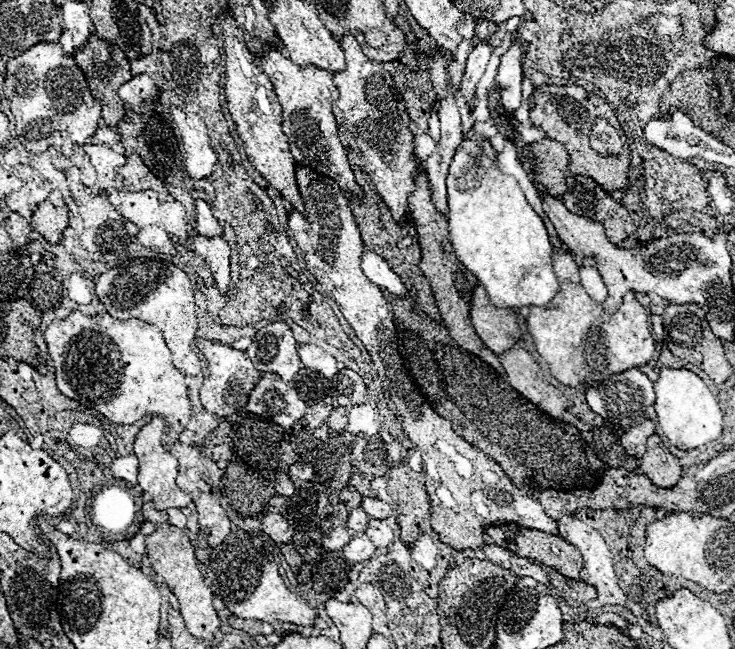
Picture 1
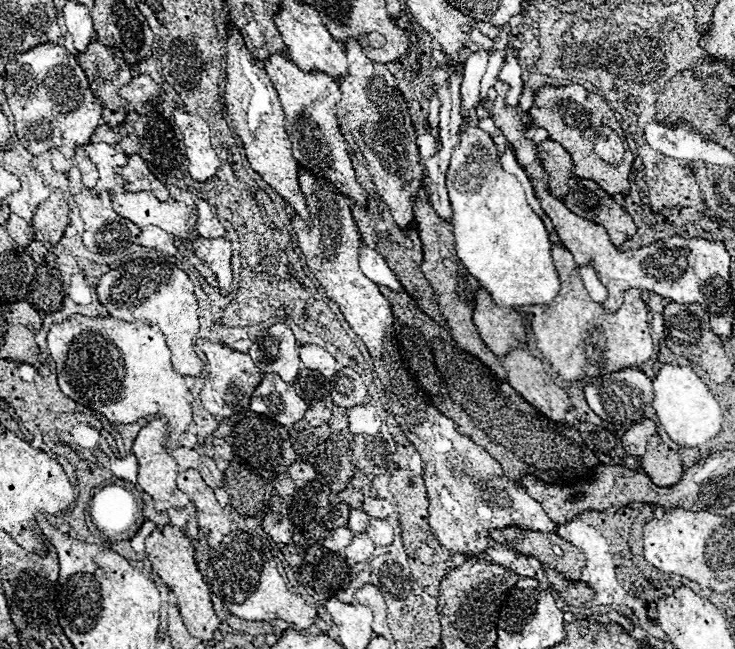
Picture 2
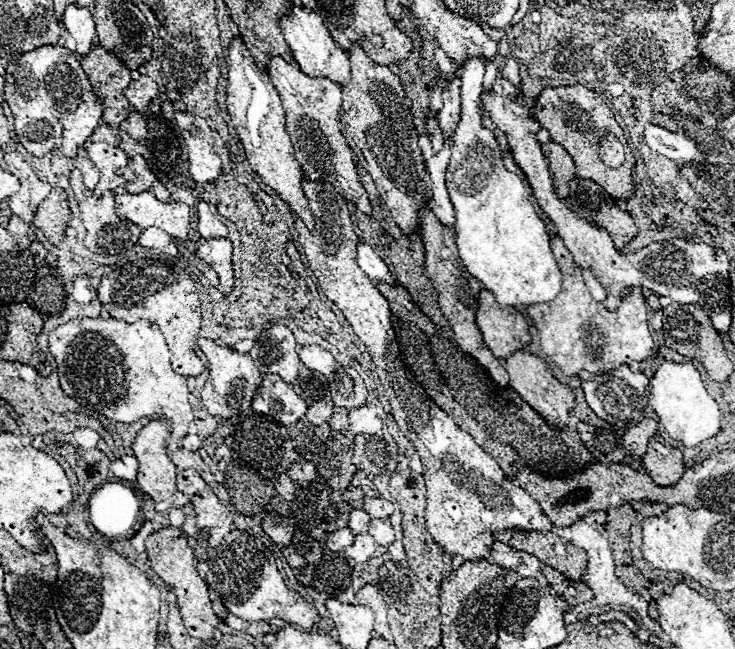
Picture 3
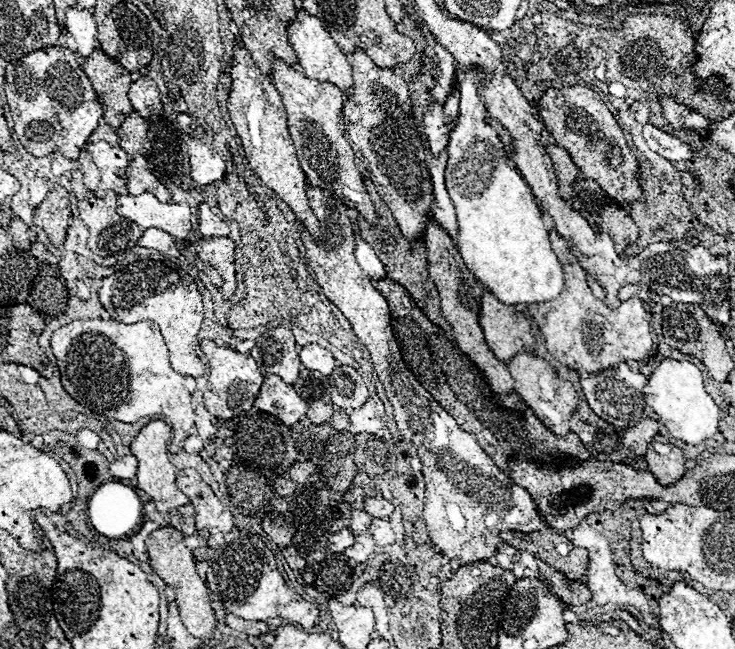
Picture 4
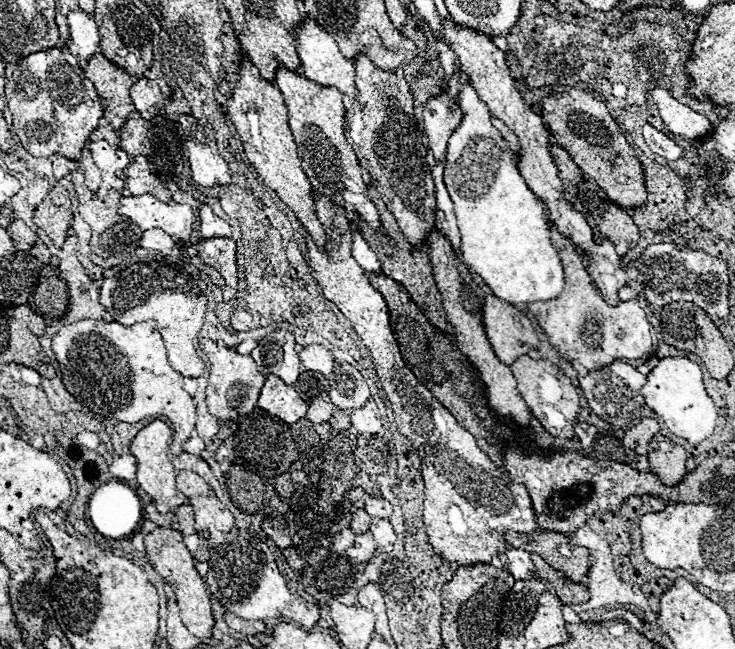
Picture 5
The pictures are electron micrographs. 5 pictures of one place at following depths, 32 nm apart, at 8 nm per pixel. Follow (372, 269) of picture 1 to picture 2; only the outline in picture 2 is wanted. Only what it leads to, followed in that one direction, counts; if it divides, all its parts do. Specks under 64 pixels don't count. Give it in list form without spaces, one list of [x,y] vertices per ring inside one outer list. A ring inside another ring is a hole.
[[[366,244],[360,246],[360,270],[378,286],[388,286],[390,290],[400,290],[402,284],[398,282],[398,278],[392,274],[392,270],[388,268],[388,264]]]

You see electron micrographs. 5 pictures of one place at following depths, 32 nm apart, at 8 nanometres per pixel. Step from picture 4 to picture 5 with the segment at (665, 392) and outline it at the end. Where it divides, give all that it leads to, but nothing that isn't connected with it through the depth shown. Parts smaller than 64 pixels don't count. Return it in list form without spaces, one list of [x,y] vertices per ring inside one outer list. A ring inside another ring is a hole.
[[[666,356],[658,360],[658,364],[646,376],[642,394],[646,398],[646,406],[650,406],[676,436],[682,436],[688,442],[698,444],[714,432],[718,408],[708,398],[704,390],[704,372],[694,360],[686,356],[682,358]]]

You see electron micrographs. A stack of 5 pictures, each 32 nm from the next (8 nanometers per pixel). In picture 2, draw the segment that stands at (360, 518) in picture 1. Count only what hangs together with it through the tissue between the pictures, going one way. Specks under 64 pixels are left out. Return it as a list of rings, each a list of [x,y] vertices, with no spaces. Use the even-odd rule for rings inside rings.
[[[362,508],[352,510],[350,518],[348,518],[348,528],[352,530],[352,534],[362,534],[368,528],[368,520],[370,520],[370,516]]]

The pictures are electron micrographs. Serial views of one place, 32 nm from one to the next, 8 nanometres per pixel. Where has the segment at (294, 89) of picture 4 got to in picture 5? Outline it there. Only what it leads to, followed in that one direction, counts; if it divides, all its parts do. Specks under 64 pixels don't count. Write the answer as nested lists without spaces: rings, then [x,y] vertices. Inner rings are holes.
[[[282,66],[276,76],[276,86],[284,96],[290,114],[288,118],[290,130],[294,134],[302,158],[302,170],[306,172],[312,188],[324,194],[326,198],[332,198],[332,202],[336,202],[338,206],[344,206],[344,210],[356,212],[356,216],[364,218],[374,230],[382,230],[378,210],[370,202],[368,186],[362,176],[356,152],[352,150],[352,146],[344,136],[344,124],[346,124],[344,94],[338,92],[336,88],[322,88],[316,82],[300,78],[298,74]]]

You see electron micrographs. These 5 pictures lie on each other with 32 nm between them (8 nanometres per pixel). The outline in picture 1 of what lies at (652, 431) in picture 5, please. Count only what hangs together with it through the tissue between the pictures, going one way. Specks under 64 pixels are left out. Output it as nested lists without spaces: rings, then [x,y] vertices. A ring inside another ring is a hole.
[[[644,420],[638,426],[632,426],[622,436],[622,446],[630,456],[642,456],[646,452],[646,440],[656,432],[656,424],[652,420]]]

